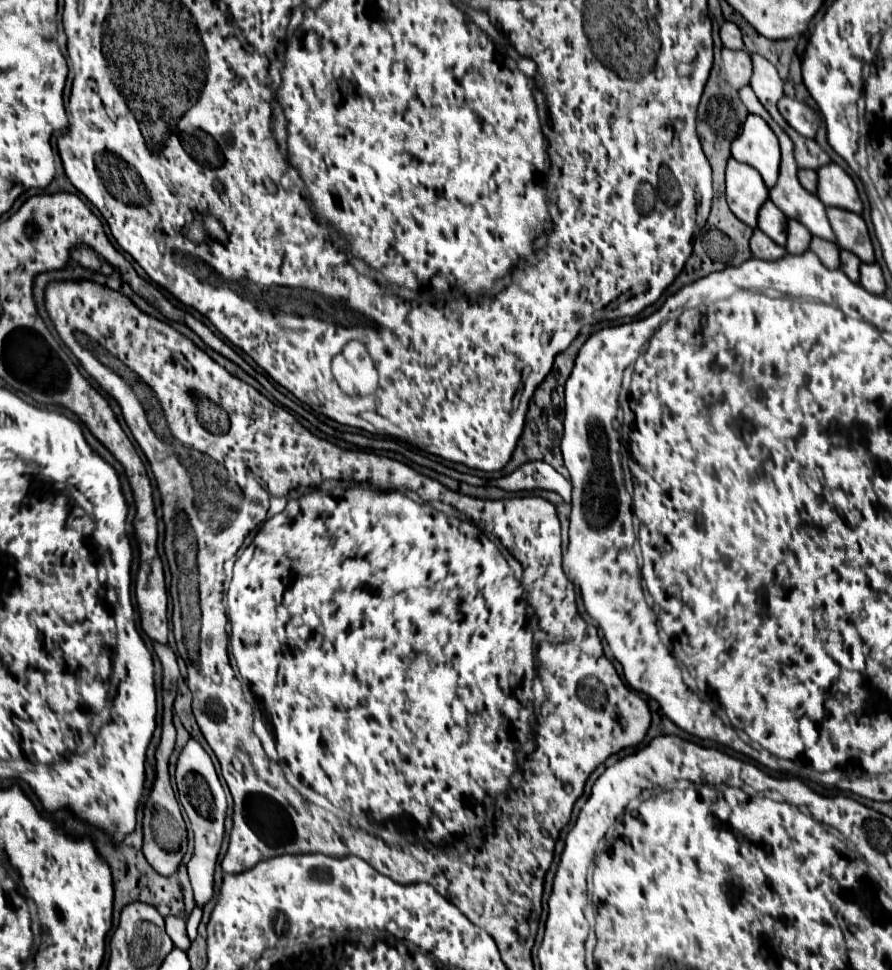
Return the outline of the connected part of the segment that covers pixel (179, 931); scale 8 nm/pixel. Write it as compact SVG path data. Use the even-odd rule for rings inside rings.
M168 915L166 917L166 933L170 935L170 939L174 941L174 945L178 949L186 951L190 947L190 941L188 941L188 935L186 935L186 921L182 917Z

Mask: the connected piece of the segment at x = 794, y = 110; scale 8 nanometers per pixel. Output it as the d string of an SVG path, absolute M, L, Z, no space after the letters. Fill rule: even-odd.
M782 97L778 101L778 111L786 119L786 123L792 129L796 129L802 137L814 139L816 129L820 125L820 115L814 109L810 109L802 101L796 101L796 99L790 99L790 97Z

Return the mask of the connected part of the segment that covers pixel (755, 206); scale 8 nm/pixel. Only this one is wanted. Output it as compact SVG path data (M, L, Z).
M728 159L728 167L726 167L726 201L730 211L746 225L756 227L756 217L758 217L758 209L762 207L762 203L768 199L768 189L766 185L762 185L762 177L758 171L754 171L750 165L740 163L736 159Z

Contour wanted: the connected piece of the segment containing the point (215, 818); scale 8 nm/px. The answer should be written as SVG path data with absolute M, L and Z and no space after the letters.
M190 739L176 763L176 787L178 787L178 799L184 807L184 811L188 813L190 825L192 825L192 833L194 833L194 855L188 861L188 877L194 889L194 899L198 903L198 907L202 907L204 903L210 901L214 889L214 865L218 859L218 851L222 845L222 837L224 837L224 819L226 819L226 795L224 789L218 781L216 769L212 765L210 755L202 749L202 745L194 739Z

